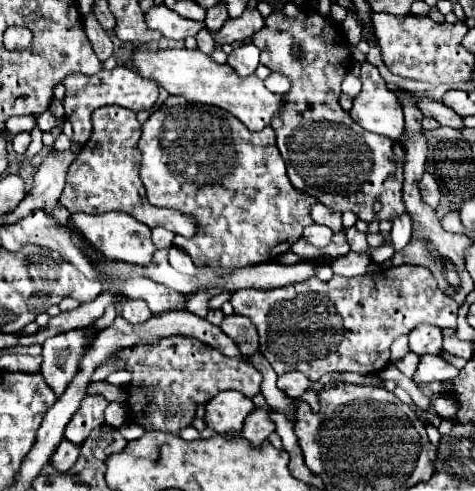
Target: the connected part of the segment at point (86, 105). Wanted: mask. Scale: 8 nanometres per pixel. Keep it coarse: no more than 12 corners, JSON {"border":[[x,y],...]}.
{"border":[[119,65],[65,77],[73,145],[91,133],[103,105],[151,109],[159,85]]}

